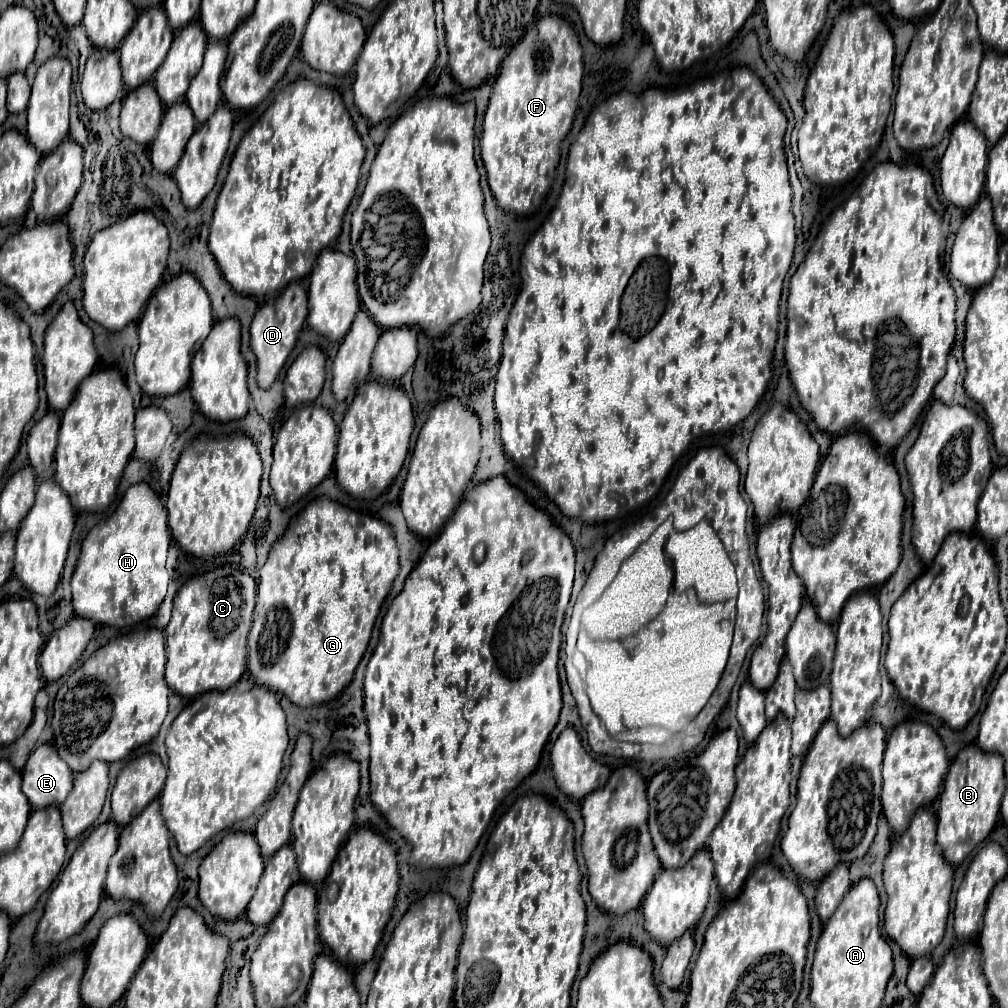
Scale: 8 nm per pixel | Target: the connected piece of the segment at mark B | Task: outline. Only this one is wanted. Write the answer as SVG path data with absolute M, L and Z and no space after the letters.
M976 744L962 748L956 756L956 762L948 770L938 808L936 842L950 864L960 864L974 850L974 846L980 844L990 834L998 818L1002 794L1004 794L1002 756L984 752Z

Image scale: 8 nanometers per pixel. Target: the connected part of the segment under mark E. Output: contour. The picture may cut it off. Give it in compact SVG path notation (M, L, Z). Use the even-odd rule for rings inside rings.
M42 744L30 754L22 776L22 790L32 808L62 804L72 790L72 770L60 760L52 744Z

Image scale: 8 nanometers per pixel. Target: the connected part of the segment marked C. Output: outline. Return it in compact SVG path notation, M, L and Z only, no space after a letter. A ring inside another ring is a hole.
M222 566L188 578L174 596L166 638L166 684L180 696L196 698L210 690L228 690L246 670L246 638L256 604L256 580L238 568Z

